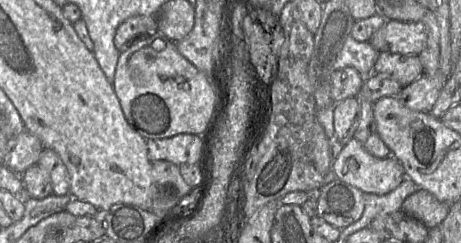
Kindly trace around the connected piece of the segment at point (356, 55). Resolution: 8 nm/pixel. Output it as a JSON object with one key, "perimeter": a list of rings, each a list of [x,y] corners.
{"perimeter":[[[349,35],[336,57],[333,71],[353,67],[362,76],[368,76],[374,70],[378,55],[369,41],[359,42]]]}

